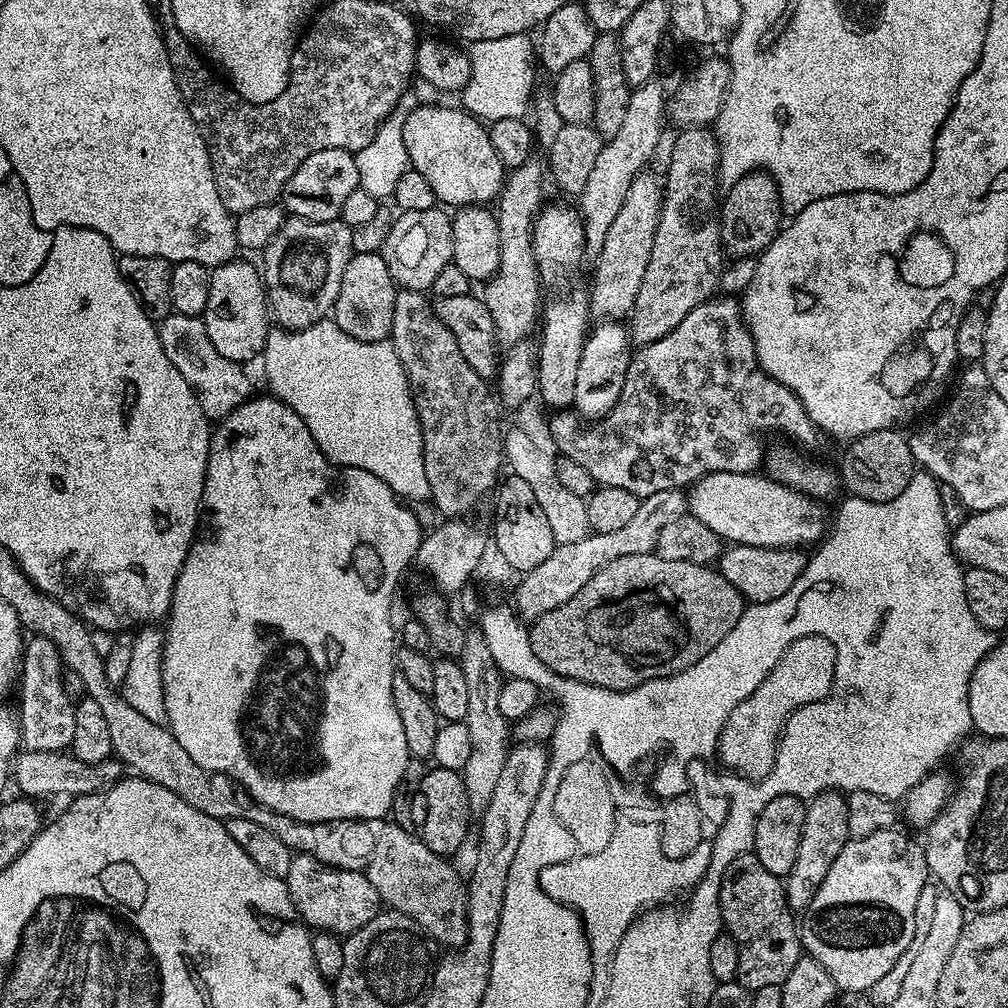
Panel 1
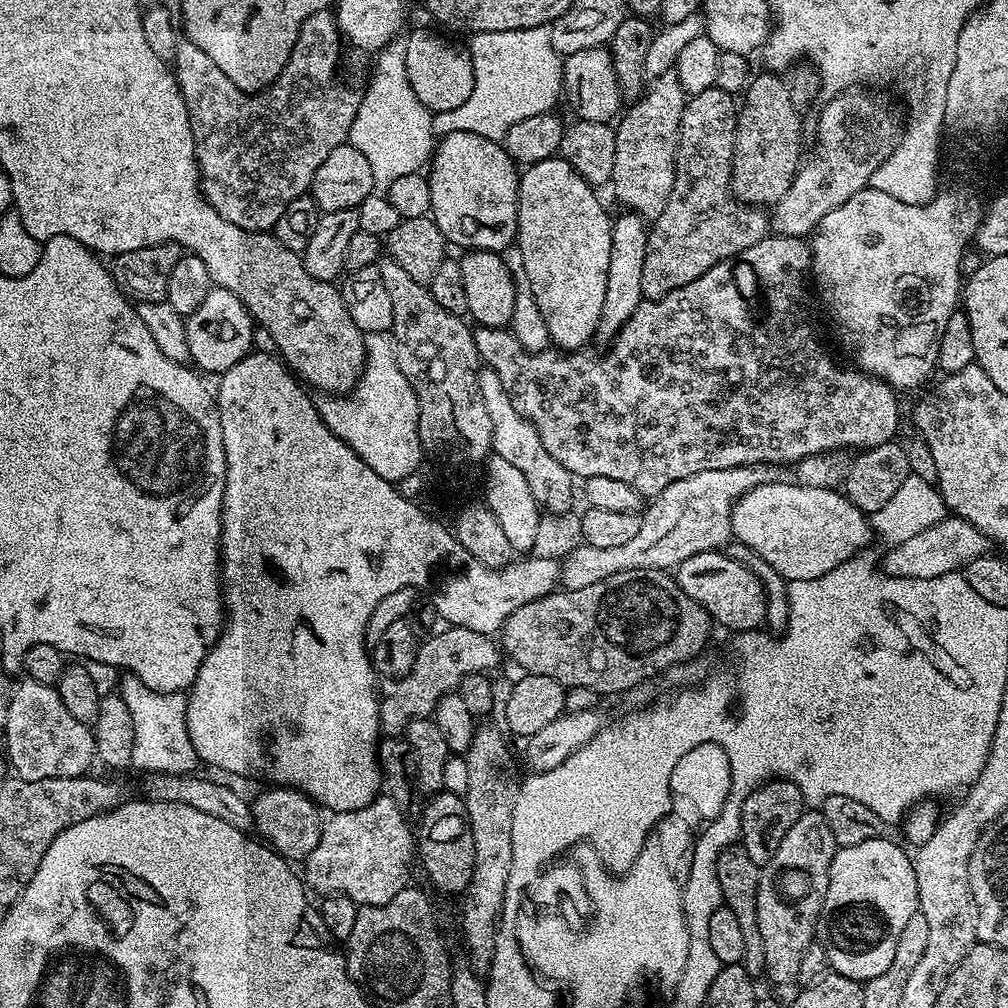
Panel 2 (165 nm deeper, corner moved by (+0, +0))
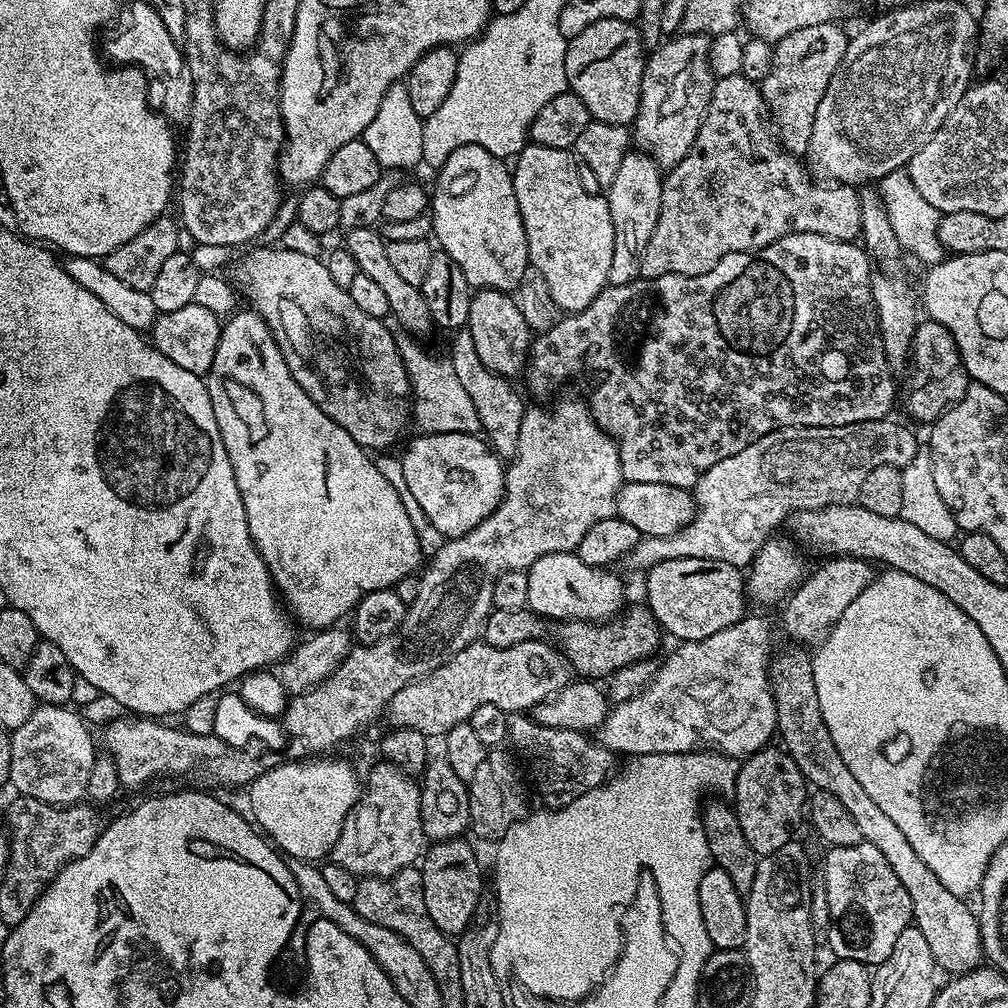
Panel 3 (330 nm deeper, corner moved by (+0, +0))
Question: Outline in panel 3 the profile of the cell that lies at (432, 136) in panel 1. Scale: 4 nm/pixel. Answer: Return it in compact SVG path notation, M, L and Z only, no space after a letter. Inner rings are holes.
M467 144L458 146L435 176L436 185L431 185L430 188L430 215L432 236L439 251L445 252L454 258L454 262L458 262L458 266L462 266L462 274L466 274L473 289L493 288L499 292L511 293L530 265L526 230L522 226L518 198L514 198L514 182L509 165L501 157L490 154L490 150Z

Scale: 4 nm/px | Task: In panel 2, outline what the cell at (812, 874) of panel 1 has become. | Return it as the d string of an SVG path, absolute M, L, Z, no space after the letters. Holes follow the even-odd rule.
M805 810L798 818L798 822L790 826L786 838L782 838L782 846L774 850L774 858L770 858L770 862L763 864L760 869L756 917L758 918L758 934L762 934L763 975L769 976L776 984L788 984L791 980L797 979L802 956L817 935L820 911L830 882L830 866L834 862L837 847L836 839L826 822L823 811Z

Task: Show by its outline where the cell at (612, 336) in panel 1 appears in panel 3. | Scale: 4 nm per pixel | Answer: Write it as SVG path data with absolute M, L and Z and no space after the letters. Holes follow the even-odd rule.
M629 150L622 158L622 166L618 166L614 182L606 189L610 222L614 222L614 258L610 262L609 284L628 284L640 276L642 254L646 254L654 226L658 226L663 189L660 165L647 152Z

